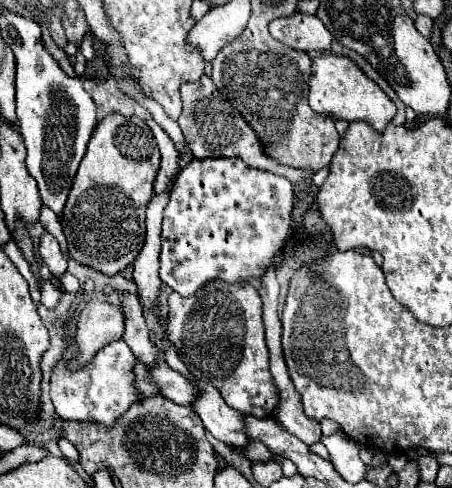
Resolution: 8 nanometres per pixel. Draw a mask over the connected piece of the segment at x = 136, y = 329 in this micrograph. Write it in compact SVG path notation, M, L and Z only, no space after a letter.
M123 291L121 293L121 307L123 307L123 315L125 315L123 341L131 347L133 355L141 363L153 365L155 359L157 359L157 347L151 345L139 297L133 295L133 293L129 293L129 291Z

